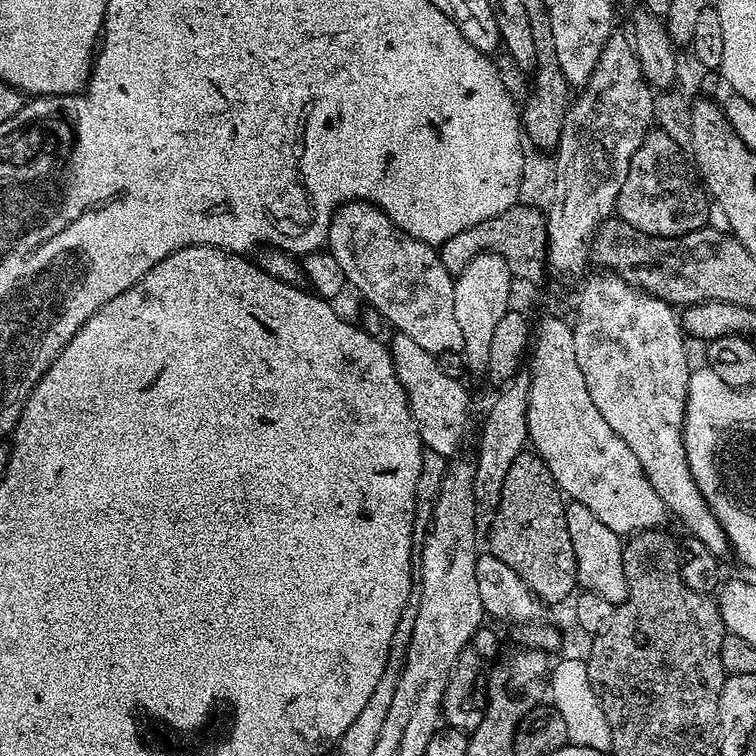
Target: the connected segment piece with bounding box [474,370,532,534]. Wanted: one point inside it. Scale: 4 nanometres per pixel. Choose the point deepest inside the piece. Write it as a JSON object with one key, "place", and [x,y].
{"place":[504,435]}

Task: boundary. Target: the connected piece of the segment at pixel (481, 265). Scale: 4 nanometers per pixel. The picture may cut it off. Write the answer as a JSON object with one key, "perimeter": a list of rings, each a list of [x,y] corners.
{"perimeter":[[[483,252],[455,277],[454,315],[458,321],[458,330],[462,334],[464,360],[468,363],[469,373],[488,372],[490,362],[490,342],[494,339],[494,330],[498,321],[510,311],[508,304],[512,300],[512,284],[514,277],[510,266],[498,254]]]}

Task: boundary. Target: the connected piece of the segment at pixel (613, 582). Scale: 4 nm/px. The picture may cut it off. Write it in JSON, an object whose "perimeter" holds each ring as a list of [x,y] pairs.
{"perimeter":[[[575,502],[566,507],[566,530],[570,530],[570,546],[574,546],[576,563],[576,583],[583,591],[602,594],[606,602],[621,604],[628,597],[626,570],[622,570],[622,550],[624,540],[621,533],[610,530],[595,514],[590,514],[586,506]]]}

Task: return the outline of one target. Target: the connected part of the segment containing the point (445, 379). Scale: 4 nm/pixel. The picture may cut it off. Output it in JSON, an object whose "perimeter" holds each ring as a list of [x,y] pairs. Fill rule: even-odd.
{"perimeter":[[[399,331],[394,336],[393,340],[390,340],[392,361],[398,378],[408,395],[410,410],[414,414],[414,422],[418,426],[418,434],[422,438],[425,449],[442,454],[445,458],[455,457],[459,453],[456,451],[463,446],[464,439],[468,436],[468,427],[472,424],[472,404],[468,401],[467,390],[464,389],[464,386],[466,386],[465,381],[455,380],[447,376],[443,372],[442,366],[438,366],[435,355],[422,350],[422,346],[418,346],[418,342],[414,342],[414,338],[410,338]]]}

